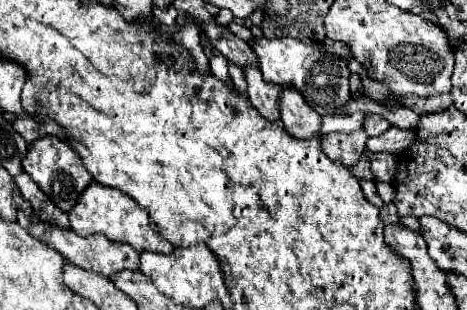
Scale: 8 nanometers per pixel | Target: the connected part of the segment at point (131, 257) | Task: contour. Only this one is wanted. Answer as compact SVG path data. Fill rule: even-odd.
M31 219L25 221L25 229L39 241L47 243L49 247L57 249L69 263L87 269L87 271L95 271L107 279L111 279L115 273L123 271L123 269L131 269L131 271L139 271L139 253L135 249L131 249L131 245L123 245L123 243L115 243L115 241L107 241L107 237L103 235L95 235L95 237L79 237L73 231L63 231L55 225L47 225L43 221Z

